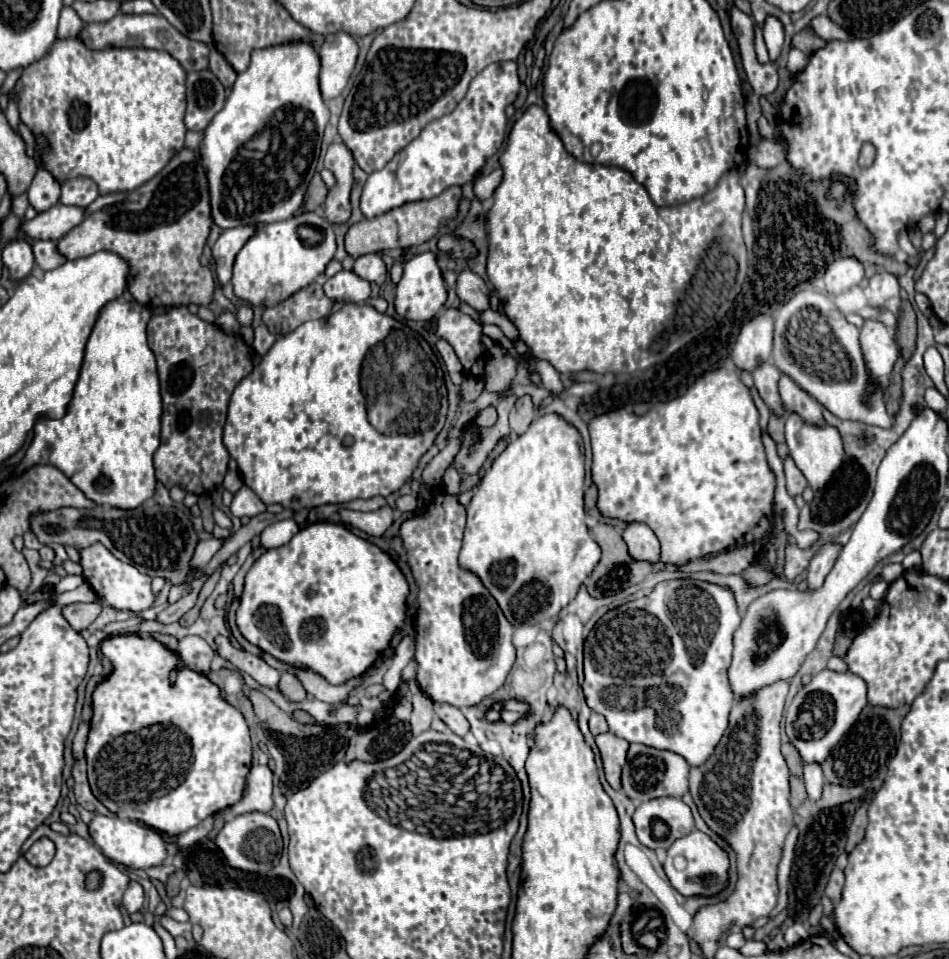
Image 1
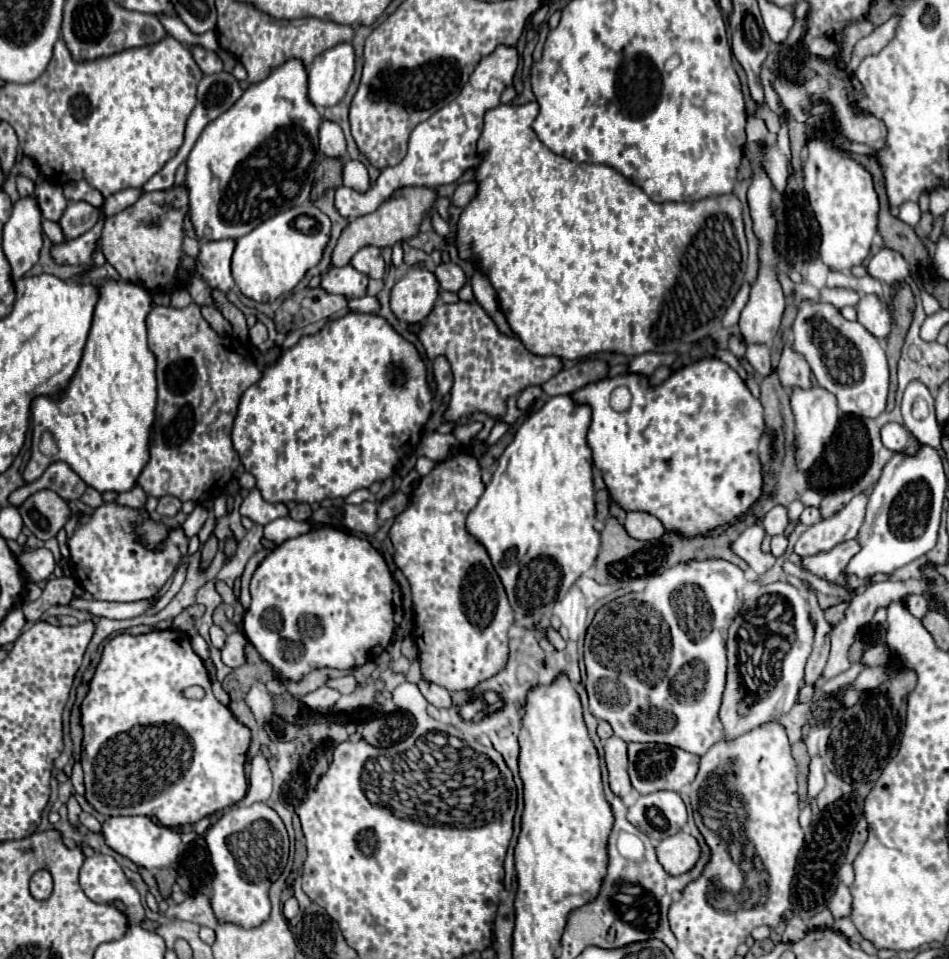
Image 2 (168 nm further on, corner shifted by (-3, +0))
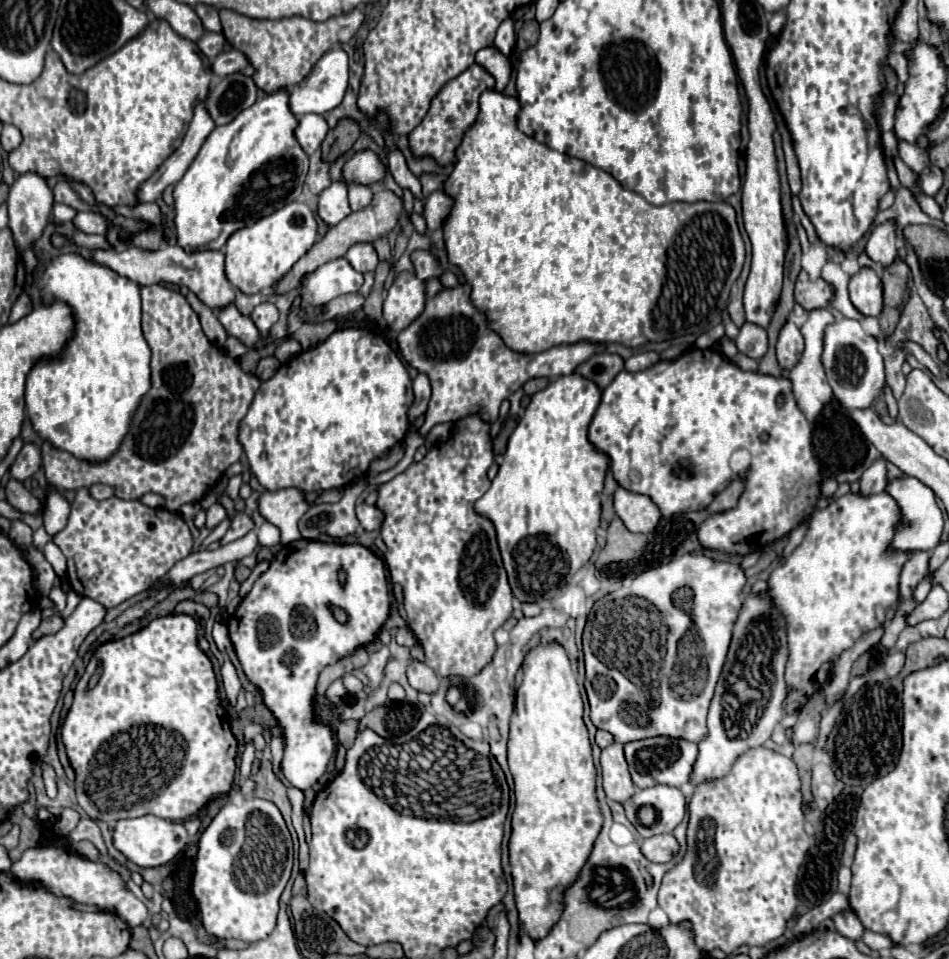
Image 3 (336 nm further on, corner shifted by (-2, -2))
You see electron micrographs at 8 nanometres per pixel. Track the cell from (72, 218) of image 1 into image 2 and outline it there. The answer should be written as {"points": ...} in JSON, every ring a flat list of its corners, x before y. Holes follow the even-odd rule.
{"points":[[75,202,73,206,69,204,63,218,59,220,59,226,63,228,63,234,67,238,77,238,91,230,99,218,99,212,87,204,87,202]]}

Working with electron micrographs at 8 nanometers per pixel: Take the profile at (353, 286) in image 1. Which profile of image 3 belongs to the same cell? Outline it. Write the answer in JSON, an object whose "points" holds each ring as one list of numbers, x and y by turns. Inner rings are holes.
{"points":[[346,258,322,264,314,274,302,278,302,306,324,306,340,294,358,292,364,278]]}

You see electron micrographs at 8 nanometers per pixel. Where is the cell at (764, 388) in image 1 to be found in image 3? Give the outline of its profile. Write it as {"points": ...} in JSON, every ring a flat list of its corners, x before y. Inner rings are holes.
{"points":[[744,322,744,326,740,328,740,334,736,338,736,348,738,348,738,352,742,352,754,360,760,360,768,350,766,330,762,330,760,326,754,326,750,322]]}

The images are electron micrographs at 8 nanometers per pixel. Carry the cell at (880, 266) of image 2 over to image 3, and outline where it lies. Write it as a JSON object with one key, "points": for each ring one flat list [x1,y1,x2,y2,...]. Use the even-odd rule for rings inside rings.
{"points":[[886,222,886,224,872,228,870,238,866,242,866,254,882,266,890,266,896,262,898,248,896,248,896,226,894,226,894,222]]}

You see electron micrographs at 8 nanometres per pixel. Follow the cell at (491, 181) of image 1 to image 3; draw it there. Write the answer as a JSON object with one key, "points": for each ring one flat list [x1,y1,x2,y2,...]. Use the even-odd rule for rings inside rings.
{"points":[[438,190,438,192,432,192,426,202,424,202,424,218,426,218,426,224,430,230,436,230,444,224,444,218,450,214,454,206,454,198,448,196,446,192]]}

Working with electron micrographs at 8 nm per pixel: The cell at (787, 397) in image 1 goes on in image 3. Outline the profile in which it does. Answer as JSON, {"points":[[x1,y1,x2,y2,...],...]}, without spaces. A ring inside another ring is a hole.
{"points":[[788,320,786,326,780,330,780,338,778,338,778,346,776,346,780,368,792,370,798,364,798,360,802,358,802,350,804,350,804,338,802,338,800,330,796,328,796,324]]}

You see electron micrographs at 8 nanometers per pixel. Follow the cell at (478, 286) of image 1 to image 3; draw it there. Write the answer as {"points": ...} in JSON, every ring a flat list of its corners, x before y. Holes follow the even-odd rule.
{"points":[[418,250,412,254,412,262,414,262,414,268,416,268,416,276,422,278,422,280,428,280,428,278,440,278,440,274,444,272,438,262,434,260,432,254,424,252,424,250]]}

